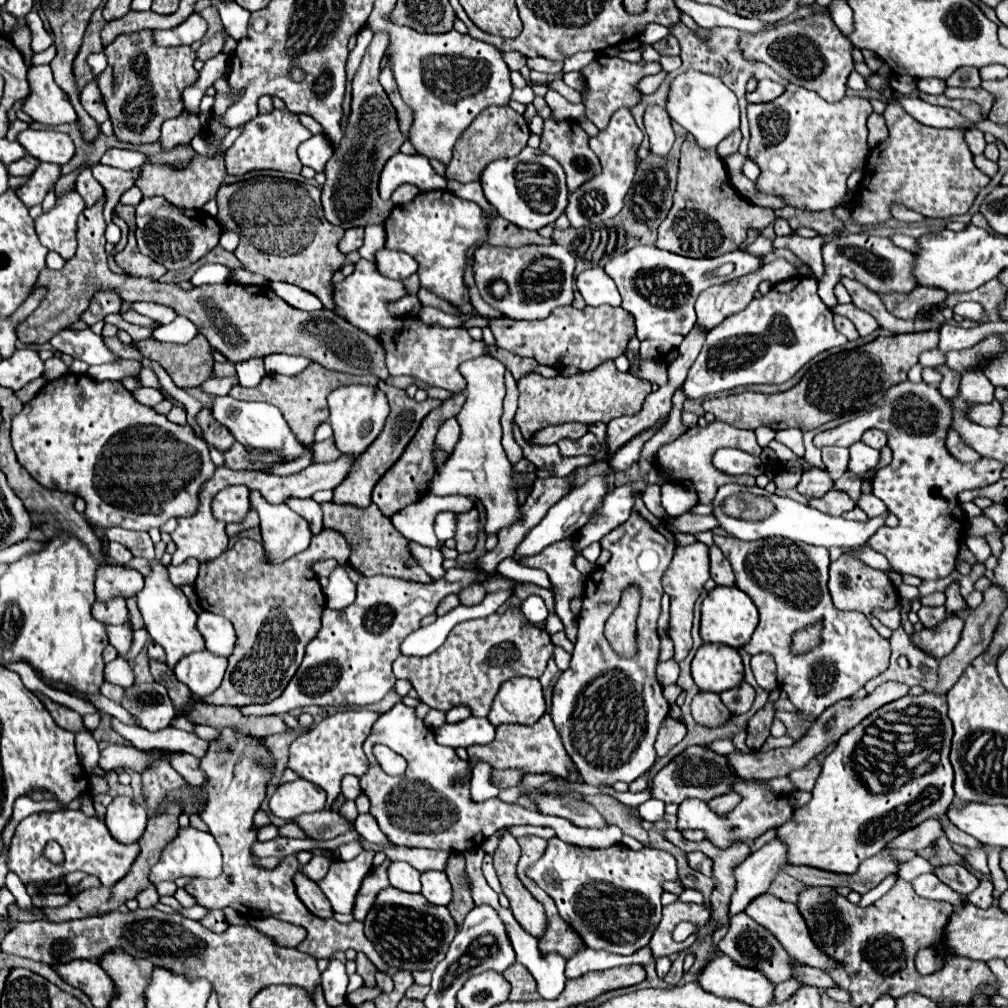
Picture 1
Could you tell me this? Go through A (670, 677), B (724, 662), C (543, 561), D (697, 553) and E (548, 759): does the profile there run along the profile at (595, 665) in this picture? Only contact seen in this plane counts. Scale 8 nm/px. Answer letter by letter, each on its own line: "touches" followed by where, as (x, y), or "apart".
A: touches (657, 676)
B: apart
C: touches (577, 630)
D: touches (665, 570)
E: touches (562, 742)

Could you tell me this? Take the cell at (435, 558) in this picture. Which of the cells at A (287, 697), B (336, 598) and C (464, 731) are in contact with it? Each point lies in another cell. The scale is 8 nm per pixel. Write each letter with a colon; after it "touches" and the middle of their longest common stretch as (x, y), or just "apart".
A: touches (441, 576)
B: apart
C: apart

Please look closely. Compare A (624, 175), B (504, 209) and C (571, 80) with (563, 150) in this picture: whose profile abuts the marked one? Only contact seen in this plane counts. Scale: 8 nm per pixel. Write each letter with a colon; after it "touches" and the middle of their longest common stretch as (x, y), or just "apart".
A: touches (600, 164)
B: touches (559, 165)
C: apart

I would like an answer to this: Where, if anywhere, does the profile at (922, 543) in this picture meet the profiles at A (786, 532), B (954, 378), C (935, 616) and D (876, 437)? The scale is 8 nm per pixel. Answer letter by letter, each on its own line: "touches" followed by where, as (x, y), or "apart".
A: touches (874, 533)
B: touches (940, 393)
C: apart
D: touches (876, 428)

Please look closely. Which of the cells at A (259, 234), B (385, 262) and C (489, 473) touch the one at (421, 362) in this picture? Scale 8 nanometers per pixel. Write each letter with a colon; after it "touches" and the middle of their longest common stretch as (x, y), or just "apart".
A: touches (333, 297)
B: touches (383, 274)
C: touches (462, 363)

